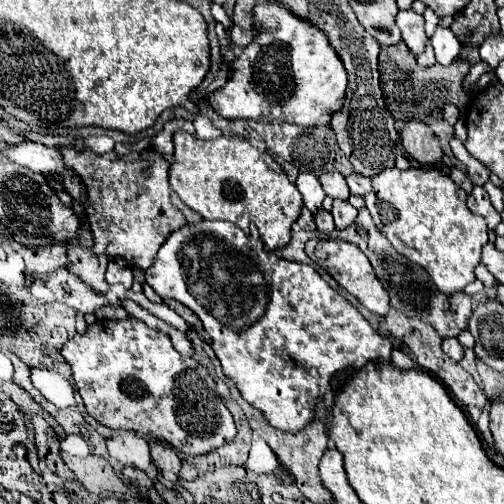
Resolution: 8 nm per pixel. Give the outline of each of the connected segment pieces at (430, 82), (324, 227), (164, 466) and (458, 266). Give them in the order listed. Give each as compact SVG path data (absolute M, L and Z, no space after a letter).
M398 42L394 46L382 46L378 70L384 102L388 104L388 110L392 112L394 120L400 124L406 124L408 120L432 124L440 120L442 110L448 102L456 104L462 112L466 112L470 106L470 96L466 96L466 92L462 90L462 80L470 72L470 62L462 56L458 56L450 66L434 64L424 68L416 62L416 56L408 52L408 46L404 42Z
M320 208L320 212L314 214L314 222L316 222L316 228L318 228L320 232L326 232L326 234L336 228L336 226L334 226L334 220L332 220L332 214L326 212L324 208Z
M150 440L150 456L154 458L154 464L162 470L162 472L180 472L180 456L176 454L176 450L172 450L170 444L158 442L158 440Z
M390 168L372 176L372 192L364 196L366 208L370 210L374 224L386 234L396 252L406 256L410 262L422 266L434 280L440 292L452 294L462 292L470 282L476 280L474 268L480 264L482 246L488 240L486 220L472 214L466 206L466 192L454 184L454 180L440 170L426 168L408 168L398 170Z

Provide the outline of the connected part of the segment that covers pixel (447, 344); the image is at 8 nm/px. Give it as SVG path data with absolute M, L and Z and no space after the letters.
M444 338L442 340L442 350L454 360L454 362L460 362L462 356L464 356L464 348L460 346L460 342L456 338Z

